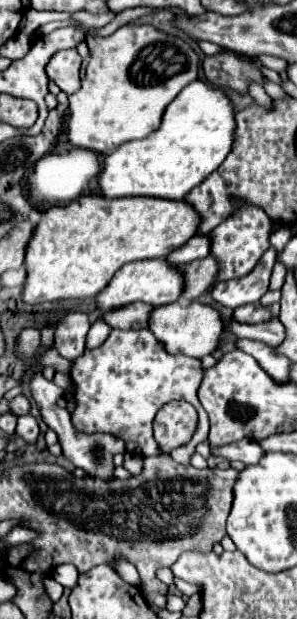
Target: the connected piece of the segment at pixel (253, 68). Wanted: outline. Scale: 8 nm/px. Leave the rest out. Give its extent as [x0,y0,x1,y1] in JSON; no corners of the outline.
[203,49,265,91]

